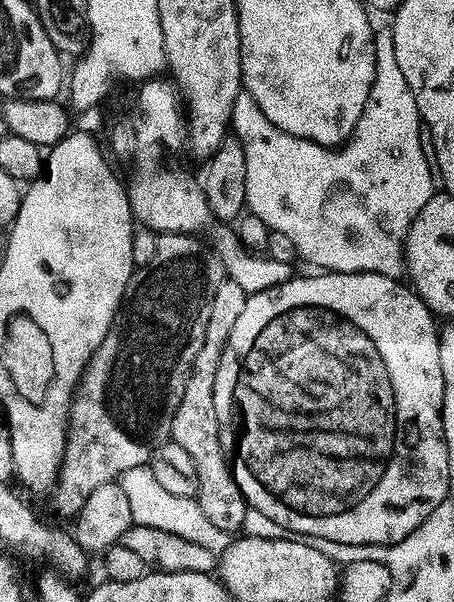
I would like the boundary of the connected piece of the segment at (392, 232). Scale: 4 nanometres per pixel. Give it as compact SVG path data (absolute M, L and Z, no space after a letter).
M378 30L375 35L377 45L377 68L375 69L375 85L371 89L371 97L363 109L363 117L359 117L359 125L348 143L340 149L330 149L320 147L318 143L312 143L310 139L300 139L291 133L283 133L267 117L263 117L263 109L255 105L255 97L242 94L235 101L235 113L233 114L232 134L243 145L243 153L247 159L247 207L252 215L259 217L269 226L270 231L278 231L291 237L295 241L295 249L302 260L313 266L313 269L320 269L325 273L336 273L339 275L382 275L400 280L406 274L405 265L405 243L409 239L411 229L423 213L423 208L427 206L427 201L435 194L435 188L431 181L431 165L427 165L427 157L423 153L423 144L420 141L420 133L423 130L419 105L415 105L415 93L411 93L411 85L407 85L407 77L403 77L399 61L395 57L395 37L392 30Z

